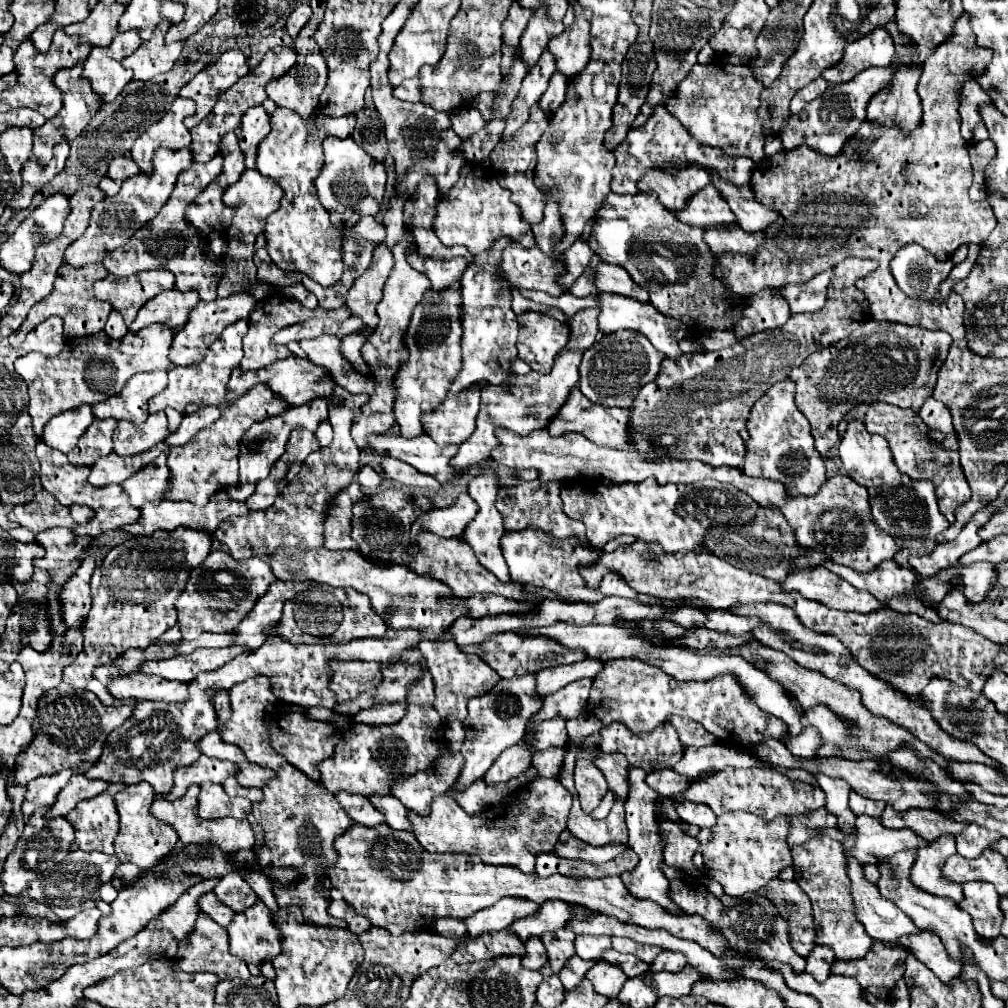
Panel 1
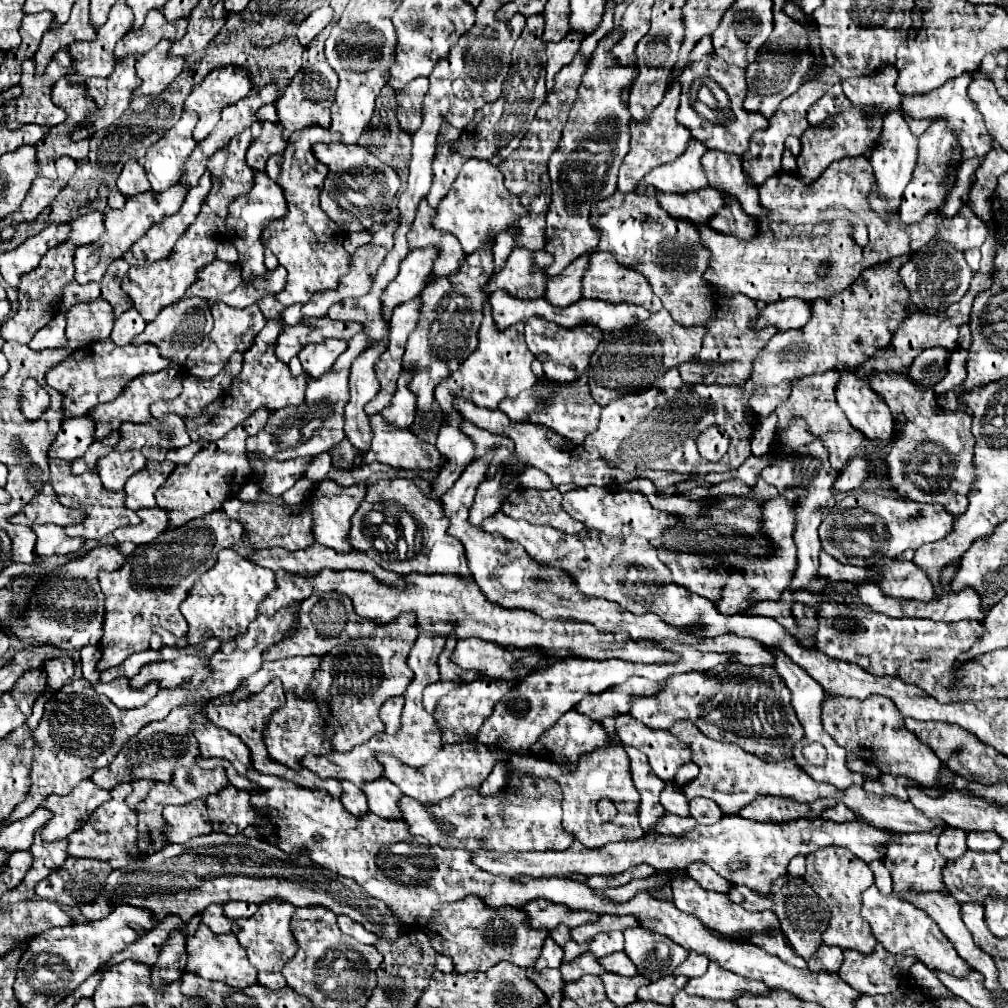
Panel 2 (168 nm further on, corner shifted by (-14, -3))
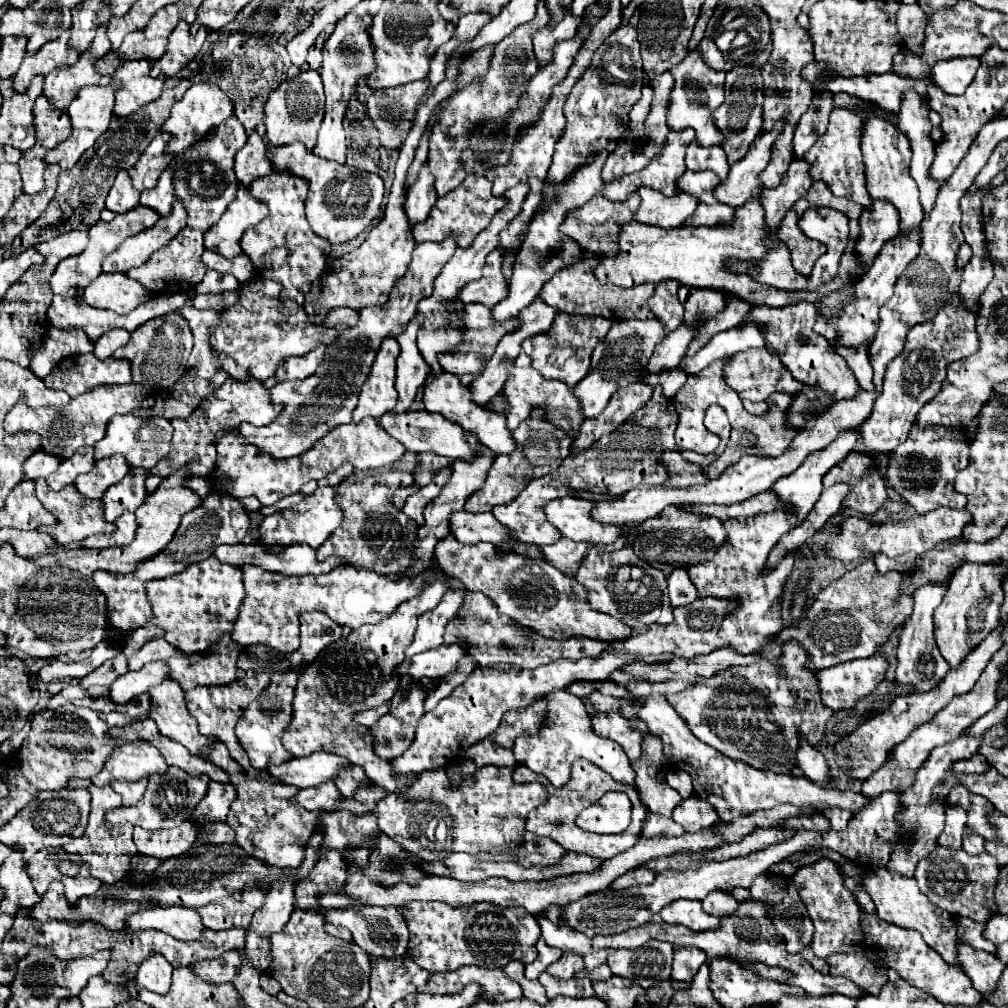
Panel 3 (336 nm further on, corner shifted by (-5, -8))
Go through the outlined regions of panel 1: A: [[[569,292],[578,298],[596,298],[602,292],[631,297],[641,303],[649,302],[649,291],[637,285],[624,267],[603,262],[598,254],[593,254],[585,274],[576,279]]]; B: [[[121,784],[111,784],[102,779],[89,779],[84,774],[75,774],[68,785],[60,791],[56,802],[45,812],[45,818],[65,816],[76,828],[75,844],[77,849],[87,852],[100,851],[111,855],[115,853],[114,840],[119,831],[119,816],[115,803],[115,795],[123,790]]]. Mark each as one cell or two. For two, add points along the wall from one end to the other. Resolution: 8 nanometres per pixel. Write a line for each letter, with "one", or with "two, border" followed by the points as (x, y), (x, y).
A: two, border (602, 262), (593, 269), (592, 274), (592, 283), (599, 291)
B: two, border (110, 783), (101, 793), (80, 800), (65, 816)

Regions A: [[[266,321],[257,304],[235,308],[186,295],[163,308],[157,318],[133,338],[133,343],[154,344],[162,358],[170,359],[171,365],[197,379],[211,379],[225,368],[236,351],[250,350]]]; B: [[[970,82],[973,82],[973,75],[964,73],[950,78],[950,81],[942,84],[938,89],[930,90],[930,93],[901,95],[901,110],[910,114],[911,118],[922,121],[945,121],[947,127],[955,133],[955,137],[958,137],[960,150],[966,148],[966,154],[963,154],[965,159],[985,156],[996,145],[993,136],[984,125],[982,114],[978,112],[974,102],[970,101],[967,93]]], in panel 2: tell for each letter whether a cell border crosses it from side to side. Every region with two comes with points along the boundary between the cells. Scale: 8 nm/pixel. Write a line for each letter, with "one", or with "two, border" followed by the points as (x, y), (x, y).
A: two, border (211, 302), (209, 309), (212, 316), (212, 327), (188, 353), (184, 369)
B: one

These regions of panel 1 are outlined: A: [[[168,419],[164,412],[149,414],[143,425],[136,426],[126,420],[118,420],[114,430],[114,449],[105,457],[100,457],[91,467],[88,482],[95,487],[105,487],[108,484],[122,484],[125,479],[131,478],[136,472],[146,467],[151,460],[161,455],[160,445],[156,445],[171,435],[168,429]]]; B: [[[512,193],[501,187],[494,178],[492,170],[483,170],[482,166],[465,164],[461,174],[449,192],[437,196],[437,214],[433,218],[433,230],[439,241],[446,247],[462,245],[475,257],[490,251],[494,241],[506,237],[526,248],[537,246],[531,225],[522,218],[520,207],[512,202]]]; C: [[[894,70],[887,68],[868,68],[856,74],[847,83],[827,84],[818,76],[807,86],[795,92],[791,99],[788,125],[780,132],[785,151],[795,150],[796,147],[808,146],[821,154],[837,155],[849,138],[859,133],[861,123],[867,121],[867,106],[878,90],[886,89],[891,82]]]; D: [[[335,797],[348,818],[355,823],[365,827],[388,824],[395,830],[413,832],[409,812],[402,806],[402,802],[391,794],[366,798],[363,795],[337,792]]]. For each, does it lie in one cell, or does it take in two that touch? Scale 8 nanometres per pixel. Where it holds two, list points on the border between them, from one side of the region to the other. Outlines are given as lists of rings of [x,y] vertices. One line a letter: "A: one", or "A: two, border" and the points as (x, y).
A: two, border (156, 445), (133, 454), (120, 455), (114, 452)
B: one
C: two, border (827, 84), (817, 97), (808, 102), (798, 112), (791, 114)
D: two, border (369, 798), (368, 800), (371, 804), (384, 816), (385, 823)

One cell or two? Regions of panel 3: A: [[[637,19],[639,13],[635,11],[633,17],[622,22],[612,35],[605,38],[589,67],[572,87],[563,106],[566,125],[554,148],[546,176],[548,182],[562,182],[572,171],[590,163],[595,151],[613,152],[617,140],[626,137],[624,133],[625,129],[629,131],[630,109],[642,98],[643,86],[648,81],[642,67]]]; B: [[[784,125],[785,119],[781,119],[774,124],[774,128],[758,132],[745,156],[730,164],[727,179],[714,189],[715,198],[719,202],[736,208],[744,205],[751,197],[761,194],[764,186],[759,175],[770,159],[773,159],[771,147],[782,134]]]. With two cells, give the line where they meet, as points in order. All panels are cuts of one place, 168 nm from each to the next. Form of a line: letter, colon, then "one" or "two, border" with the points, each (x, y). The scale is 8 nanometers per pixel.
A: one
B: one

